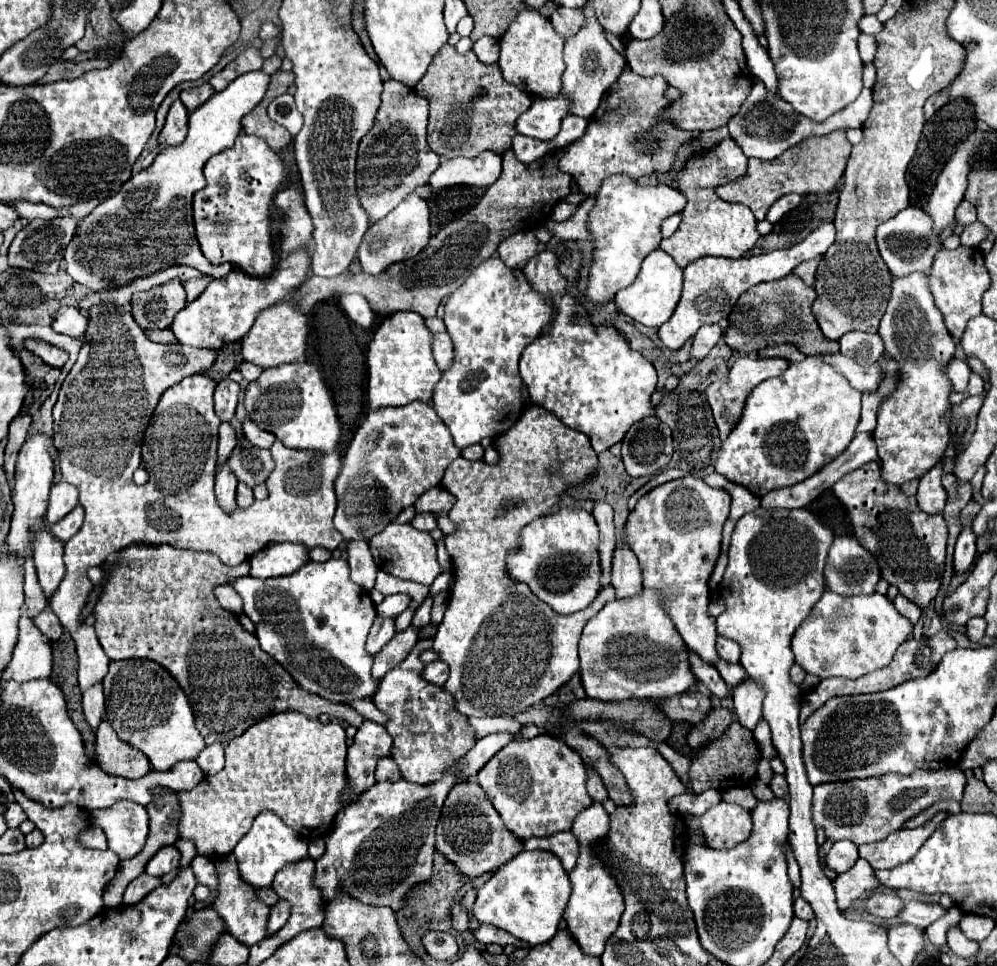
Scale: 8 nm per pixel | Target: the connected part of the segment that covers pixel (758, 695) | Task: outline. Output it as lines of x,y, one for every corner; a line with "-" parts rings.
745,680
733,690
733,702
739,724
747,730
755,730
757,722
761,720
763,690
753,680

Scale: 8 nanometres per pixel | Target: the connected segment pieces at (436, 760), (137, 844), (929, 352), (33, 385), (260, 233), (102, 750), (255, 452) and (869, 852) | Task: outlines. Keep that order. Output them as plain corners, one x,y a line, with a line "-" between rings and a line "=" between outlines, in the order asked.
421,638
411,652
415,656
407,656
401,664
389,670
379,684
379,696
373,696
375,706
389,716
387,732
393,738
391,758
399,766
403,778
415,784
439,780
439,776
453,768
475,744
471,728
467,728
467,718
453,708
451,694
421,680
423,664
419,655
423,650
429,650
431,644
431,638
=
119,800
111,808
93,810
93,812
89,812
89,818
91,818
93,826
99,826
105,832
109,848
115,854
119,854
121,860
135,856
143,848
143,844
147,840
147,822
149,822
147,810
145,810
145,806
139,806
139,804
131,802
131,800
=
927,272
893,276
891,298
881,318
879,336
885,342
885,352
901,364
903,384
899,384
891,400
881,404
873,440
879,450
883,480
901,486
931,470
949,442
949,428
943,422
943,414
951,406
949,394
953,388
943,376
943,366
955,356
955,344
933,302
=
25,348
15,350
15,354
23,362
25,384
27,384
27,396
23,400
21,412
35,416
39,412
39,406
43,404
43,400
51,394
51,388
53,388
55,380
59,378
59,370
43,364
43,360
39,360
37,356
31,356
31,352
27,352
=
241,132
233,148
211,156
205,164
207,186
193,196
193,224
203,256
211,264
231,262
251,276
273,272
271,208
279,190
287,188
287,168
263,138
=
101,720
97,732
97,764
105,768
105,772
137,780
143,778
151,766
143,752
133,748
131,744
125,744
115,734
113,726
107,720
=
243,440
243,444
237,446
235,452
231,452
229,464
231,464
231,472
235,472
237,480
245,482
247,486
265,482
273,468
269,450
259,450
255,446
251,446
247,440
=
937,812
931,820
927,820
923,826
917,826
913,830
897,830
891,832
885,840
871,842
859,846
859,856
867,860
875,870
879,868
895,868
903,862
909,862
921,844
935,832
935,828
949,816
949,812

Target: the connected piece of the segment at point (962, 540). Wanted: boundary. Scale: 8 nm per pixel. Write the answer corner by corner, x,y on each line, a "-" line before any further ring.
965,526
957,538
957,544
955,544
955,556
953,556
953,564
955,564
955,572
961,574
961,572
967,572
977,556
977,550
975,550
975,532
971,530
971,526

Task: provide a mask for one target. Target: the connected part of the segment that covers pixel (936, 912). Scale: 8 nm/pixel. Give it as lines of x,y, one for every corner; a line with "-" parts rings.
911,900
903,906
903,910
899,912
899,922
909,922
921,928
927,928
931,922
935,922
937,918
941,918
945,914
945,910
939,904
923,904
917,900

